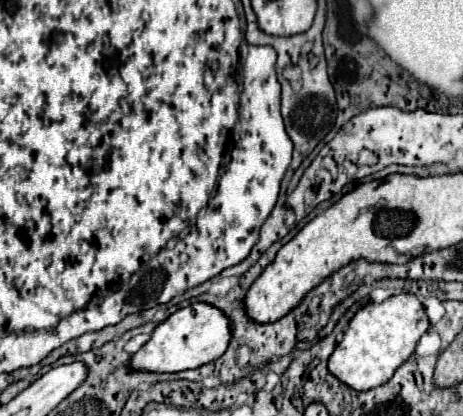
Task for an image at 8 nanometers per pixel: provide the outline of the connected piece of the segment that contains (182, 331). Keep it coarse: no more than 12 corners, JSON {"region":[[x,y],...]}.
{"region":[[192,303],[160,323],[132,369],[176,373],[216,361],[230,317]]}

